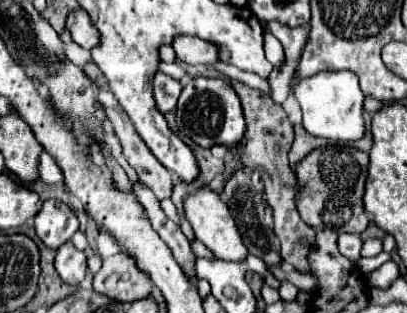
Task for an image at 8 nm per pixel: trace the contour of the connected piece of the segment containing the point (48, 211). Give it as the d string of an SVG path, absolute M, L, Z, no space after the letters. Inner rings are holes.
M48 199L42 203L42 209L36 215L34 225L38 239L50 249L62 247L78 231L76 213L58 199Z

